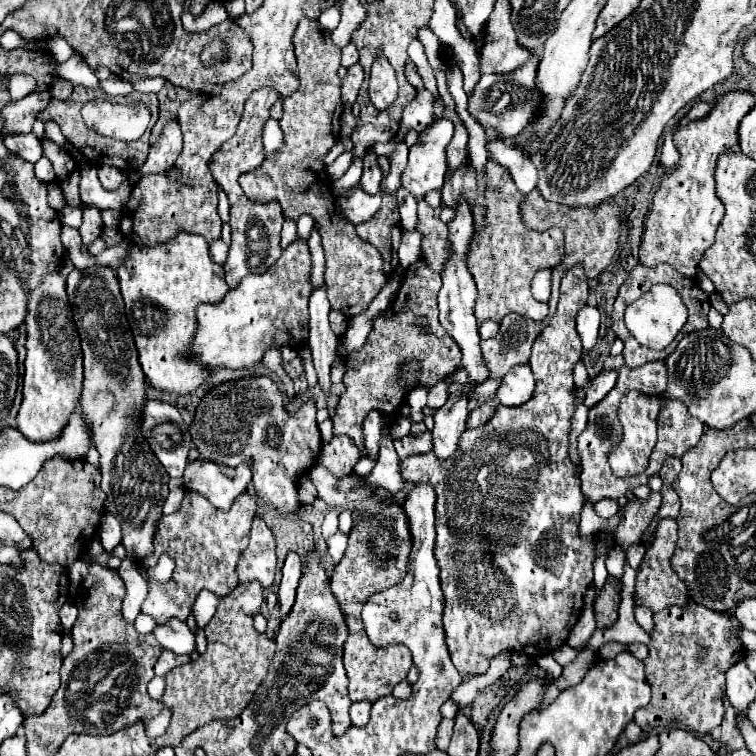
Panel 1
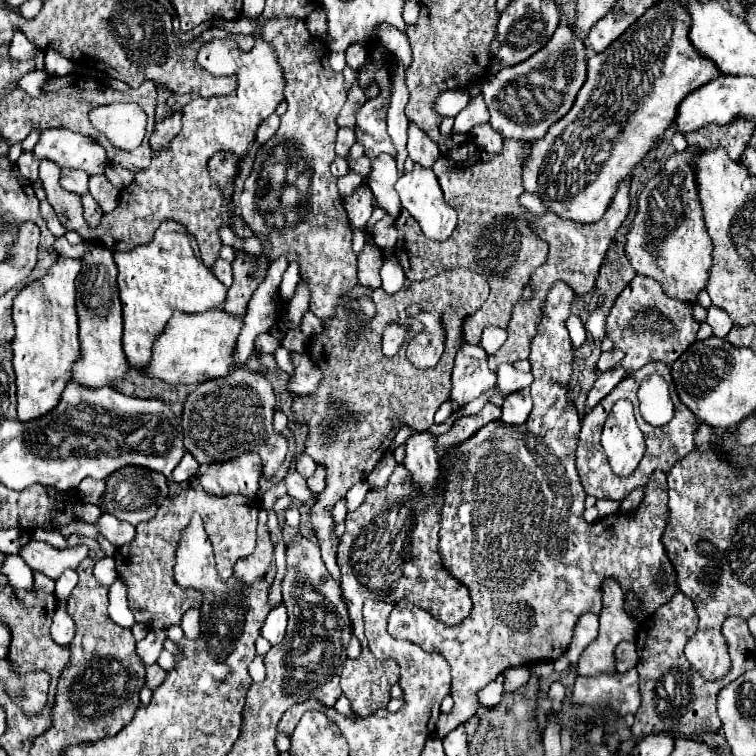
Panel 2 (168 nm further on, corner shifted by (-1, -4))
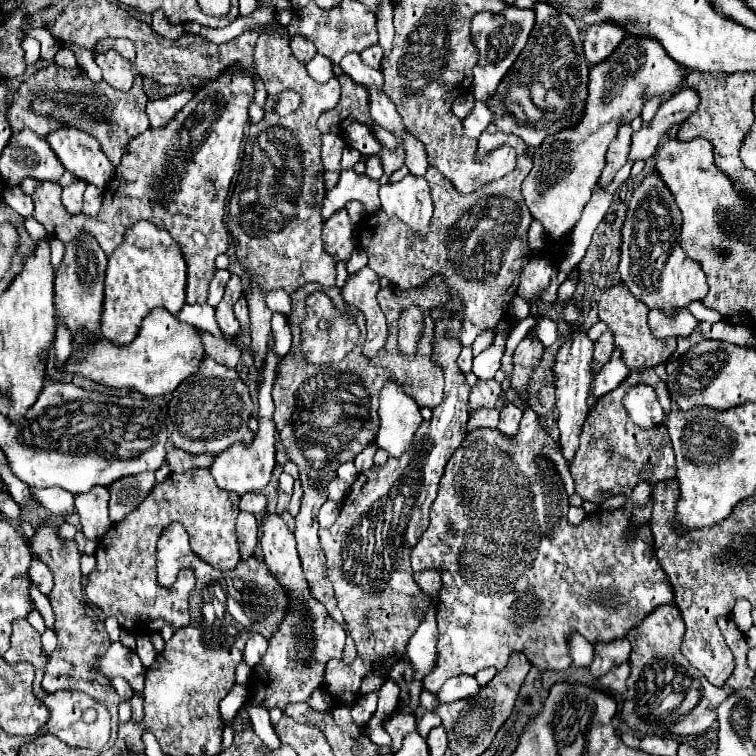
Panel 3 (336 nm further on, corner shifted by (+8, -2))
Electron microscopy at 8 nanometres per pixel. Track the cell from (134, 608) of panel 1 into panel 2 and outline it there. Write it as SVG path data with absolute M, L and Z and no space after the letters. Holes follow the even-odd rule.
M114 581L108 587L108 617L120 625L120 627L132 627L134 625L134 617L132 611L128 607L128 595L126 595L126 585L122 581Z

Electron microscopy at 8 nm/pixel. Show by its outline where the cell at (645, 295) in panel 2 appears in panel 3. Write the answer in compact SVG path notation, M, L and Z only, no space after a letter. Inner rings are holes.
M623 283L607 289L599 299L599 319L607 323L609 329L613 331L615 345L621 349L621 359L629 369L657 367L659 363L665 363L677 349L677 337L655 339L655 335L649 331L647 315L649 315L649 307L639 299L635 299Z

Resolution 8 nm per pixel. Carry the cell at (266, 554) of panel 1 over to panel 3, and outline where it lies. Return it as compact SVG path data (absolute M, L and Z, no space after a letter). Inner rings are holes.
M243 511L237 517L237 535L239 535L241 561L247 561L255 555L255 547L257 547L257 519L253 513Z

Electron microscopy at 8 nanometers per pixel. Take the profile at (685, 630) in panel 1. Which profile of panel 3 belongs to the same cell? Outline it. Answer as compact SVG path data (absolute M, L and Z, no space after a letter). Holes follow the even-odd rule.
M661 605L655 611L651 611L633 631L629 631L627 639L633 647L629 667L631 675L627 679L627 699L623 703L621 715L623 721L627 723L629 729L639 731L641 735L659 735L659 737L669 737L665 731L675 731L677 735L699 735L705 733L713 721L717 719L717 703L729 695L729 691L737 691L737 687L751 687L755 671L747 667L747 641L745 635L739 631L735 621L731 617L721 617L719 619L719 629L731 647L735 655L735 671L733 675L725 681L723 687L713 687L705 679L697 679L697 669L689 665L689 661L679 655L679 645L683 639L683 617L681 611L675 605ZM693 689L703 691L703 697L699 703L689 711L689 713L677 713L675 709L681 705L685 691Z

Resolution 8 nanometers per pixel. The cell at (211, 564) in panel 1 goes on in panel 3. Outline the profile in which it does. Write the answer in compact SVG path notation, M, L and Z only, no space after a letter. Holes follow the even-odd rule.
M191 469L181 475L171 473L149 493L149 499L145 499L145 503L141 503L133 515L127 515L121 523L115 523L105 533L95 551L97 569L89 575L85 597L105 615L115 615L119 625L129 629L133 635L149 635L169 623L175 629L185 627L189 623L185 579L177 579L171 587L161 587L157 583L157 539L169 523L179 521L189 533L193 551L211 567L229 571L239 563L239 543L235 531L237 517L239 495L221 491L213 483L209 469Z

